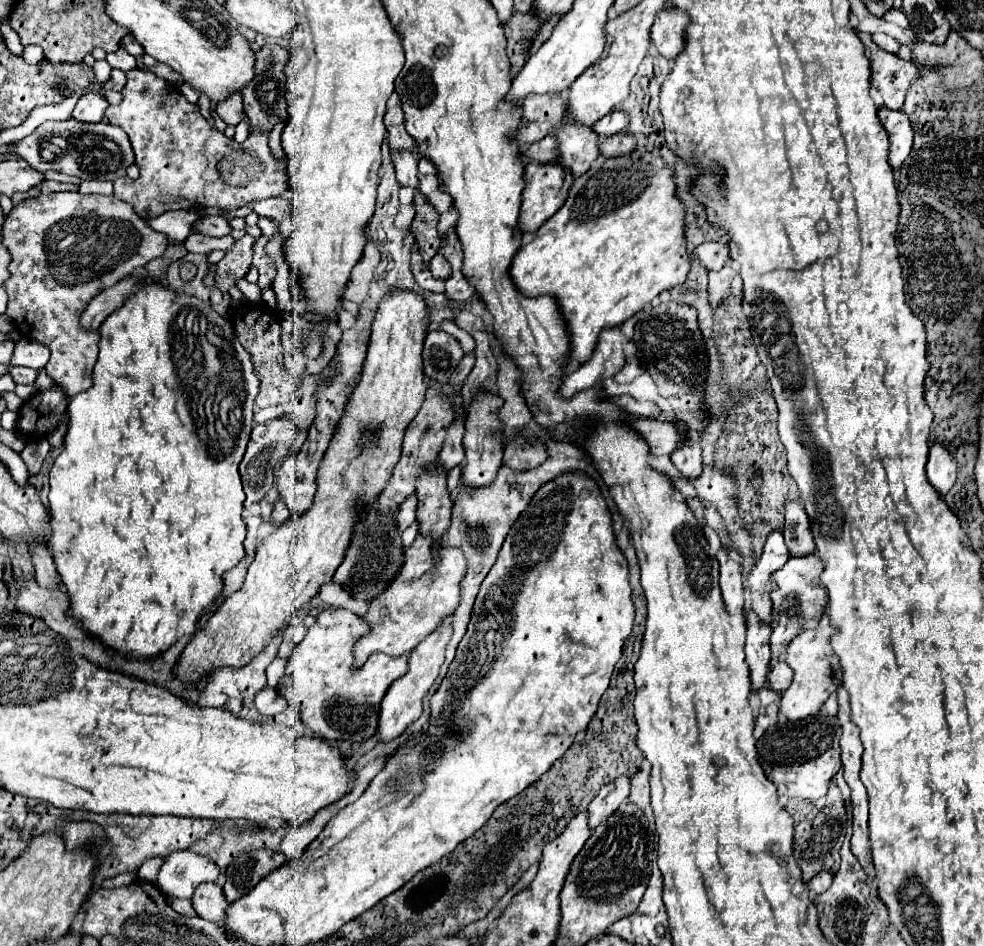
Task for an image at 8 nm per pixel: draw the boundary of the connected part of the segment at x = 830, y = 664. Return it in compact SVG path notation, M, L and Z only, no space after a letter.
M824 612L824 616L820 618L820 622L814 630L802 630L790 642L786 660L794 670L794 680L792 680L788 692L784 692L782 704L780 704L780 714L786 716L788 720L802 720L804 716L818 714L818 710L824 706L828 696L840 686L842 666L830 646L830 638L834 634L836 634L836 628L830 624L828 612Z

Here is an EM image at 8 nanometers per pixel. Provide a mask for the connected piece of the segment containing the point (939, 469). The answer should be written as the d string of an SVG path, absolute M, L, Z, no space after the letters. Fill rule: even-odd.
M932 444L926 464L926 474L932 486L944 496L956 482L956 460L944 444Z

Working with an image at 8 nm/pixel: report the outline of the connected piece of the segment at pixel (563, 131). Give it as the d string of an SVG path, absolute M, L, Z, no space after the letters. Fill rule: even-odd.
M570 122L556 130L556 140L560 146L560 164L570 168L574 176L588 172L598 158L598 134L594 128Z

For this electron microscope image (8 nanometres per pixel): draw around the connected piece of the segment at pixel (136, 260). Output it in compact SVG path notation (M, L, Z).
M56 192L56 194L42 194L42 196L38 196L38 198L28 198L28 200L20 202L16 208L12 208L10 216L8 216L6 222L4 222L4 240L2 240L2 244L4 244L4 246L8 248L8 252L12 254L12 262L10 262L10 266L8 266L10 278L4 282L4 288L6 288L8 298L10 298L10 300L8 300L8 312L6 312L8 318L14 322L16 330L18 330L22 336L28 336L28 338L38 336L38 342L42 342L44 346L48 346L48 350L50 350L50 360L48 360L48 364L44 366L44 370L46 370L46 374L48 374L56 384L60 384L62 392L64 392L68 398L72 398L72 396L88 390L88 388L92 386L92 368L94 368L96 358L98 358L100 334L98 334L98 330L84 330L84 328L80 326L80 314L86 310L88 302L90 302L96 294L100 294L104 288L114 286L118 280L130 276L134 270L142 268L142 266L148 264L152 258L162 256L162 252L164 252L166 246L168 246L166 234L152 230L152 228L132 210L130 204L124 204L124 202L118 200L116 196L100 196L100 194L84 196L84 194L80 194L80 192Z

